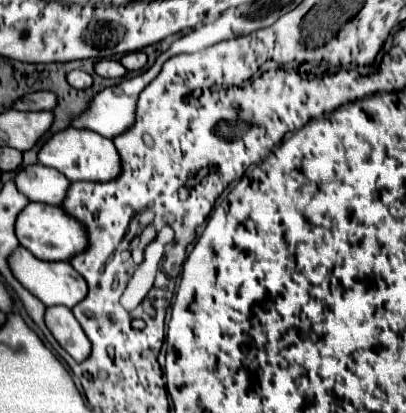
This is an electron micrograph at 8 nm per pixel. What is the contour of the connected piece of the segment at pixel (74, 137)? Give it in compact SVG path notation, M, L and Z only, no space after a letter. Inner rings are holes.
M65 129L55 133L39 151L39 163L57 169L69 181L113 181L119 177L119 153L111 139L91 129Z

